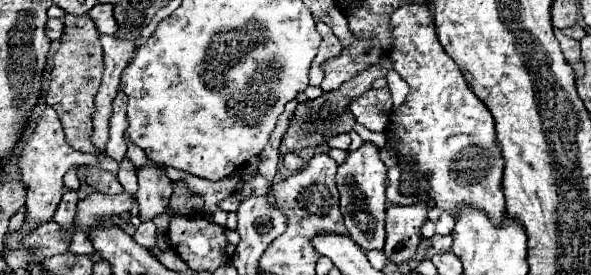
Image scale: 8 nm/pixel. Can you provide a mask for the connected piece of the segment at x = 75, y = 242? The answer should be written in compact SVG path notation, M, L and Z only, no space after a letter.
M90 229L74 232L69 251L74 254L90 256L94 252L94 247L89 239Z

